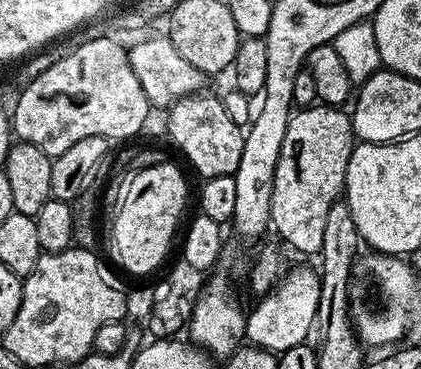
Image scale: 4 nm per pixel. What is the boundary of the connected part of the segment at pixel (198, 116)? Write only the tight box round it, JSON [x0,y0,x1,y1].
[167,92,245,179]

